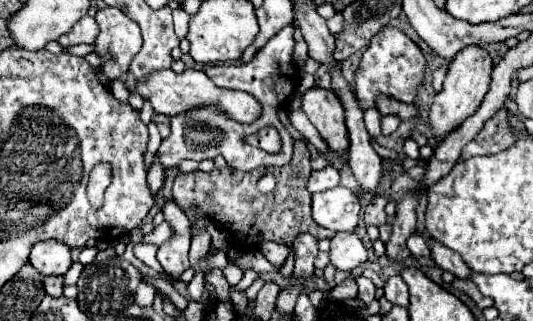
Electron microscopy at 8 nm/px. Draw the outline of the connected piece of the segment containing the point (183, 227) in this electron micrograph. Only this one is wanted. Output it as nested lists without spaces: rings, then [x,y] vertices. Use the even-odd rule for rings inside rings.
[[[172,199],[164,203],[162,211],[164,211],[166,221],[172,225],[173,236],[160,245],[158,261],[170,279],[178,279],[190,267],[188,251],[190,251],[192,239],[191,223],[186,213]]]

